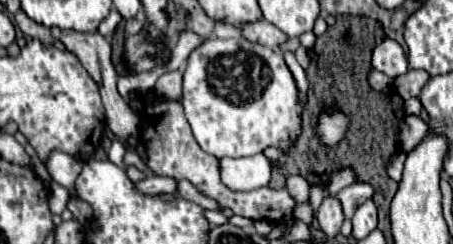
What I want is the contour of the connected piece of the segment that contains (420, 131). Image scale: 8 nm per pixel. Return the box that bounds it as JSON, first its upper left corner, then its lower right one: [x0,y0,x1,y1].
[400,116,428,152]

